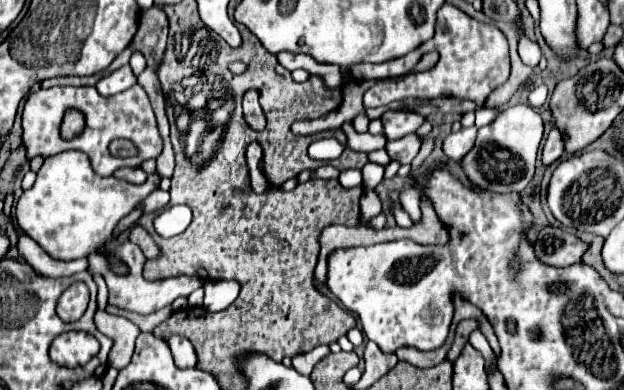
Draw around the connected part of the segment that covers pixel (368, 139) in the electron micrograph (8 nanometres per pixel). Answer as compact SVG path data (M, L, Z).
M346 122L345 125L342 125L341 129L345 129L345 133L347 133L349 139L353 139L353 149L357 152L370 153L385 148L387 139L383 133L372 135L371 133L366 132L359 135L359 133L353 131L352 124L348 122Z

